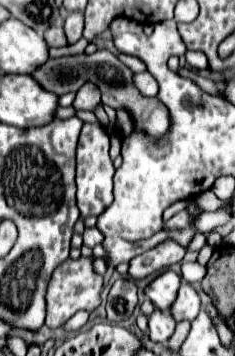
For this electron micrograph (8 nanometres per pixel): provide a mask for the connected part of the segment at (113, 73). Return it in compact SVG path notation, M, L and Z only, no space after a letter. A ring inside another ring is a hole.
M97 50L95 54L81 54L81 56L69 56L69 58L51 58L41 68L33 72L33 78L49 92L55 92L59 96L67 92L77 92L85 82L95 82L101 90L101 100L105 106L111 106L115 110L127 110L133 120L135 132L145 132L149 138L159 140L169 132L171 118L167 108L159 102L159 98L147 98L143 96L135 84L133 84L133 72L127 68L115 54L109 50Z

